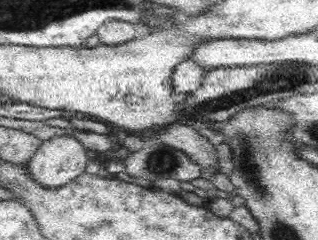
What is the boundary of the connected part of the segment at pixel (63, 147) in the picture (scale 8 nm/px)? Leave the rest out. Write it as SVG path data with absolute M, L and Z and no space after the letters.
M61 129L42 140L28 162L30 174L45 186L60 186L86 170L88 149L81 141L80 130Z

